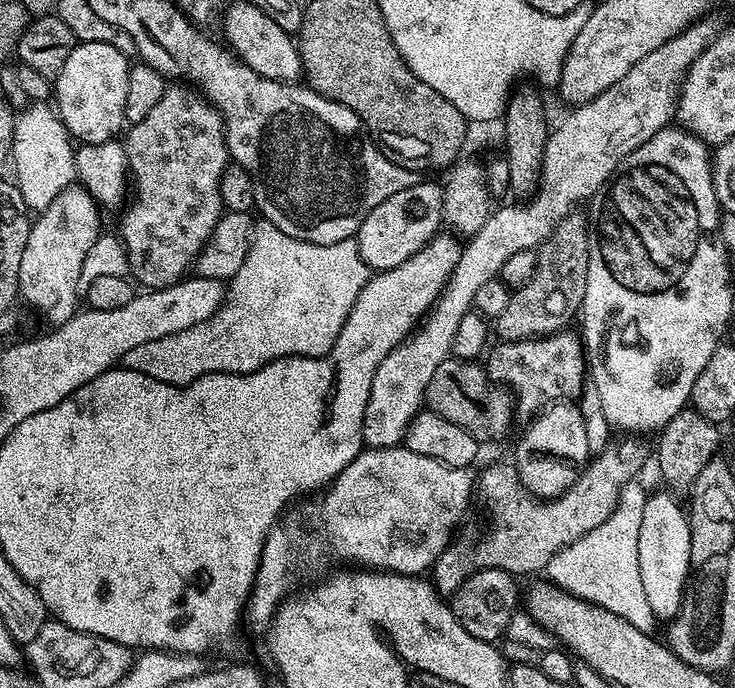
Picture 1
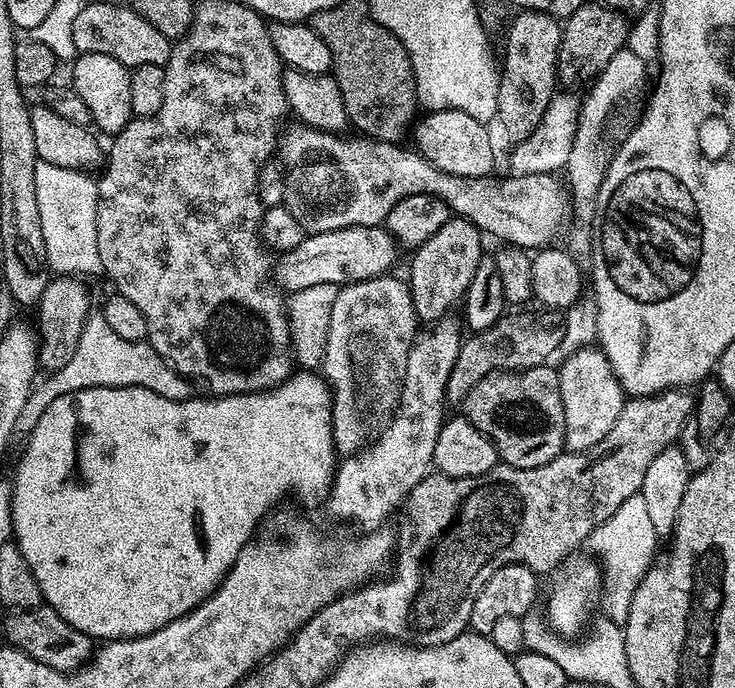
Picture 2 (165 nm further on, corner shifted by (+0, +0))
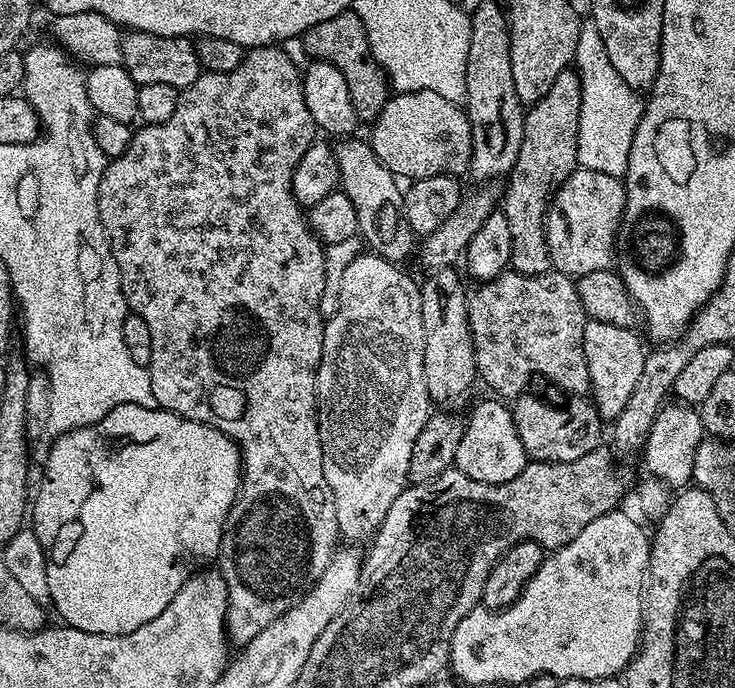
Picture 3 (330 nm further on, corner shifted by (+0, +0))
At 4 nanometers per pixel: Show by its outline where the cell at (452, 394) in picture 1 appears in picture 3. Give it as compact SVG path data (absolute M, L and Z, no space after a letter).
M525 394L511 401L512 418L522 440L524 452L529 461L542 464L574 462L584 454L590 454L601 447L600 427L602 421L595 407L587 399L576 398L573 404L559 408L556 404L547 404L536 396Z

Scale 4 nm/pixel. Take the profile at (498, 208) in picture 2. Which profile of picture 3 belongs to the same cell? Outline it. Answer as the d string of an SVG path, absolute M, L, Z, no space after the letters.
M577 167L576 171L572 172L564 183L556 189L548 209L547 216L544 217L544 233L546 234L546 246L548 253L552 256L552 268L555 271L564 273L565 276L579 278L586 274L594 274L603 268L611 269L614 264L614 257L618 247L618 233L620 230L620 221L624 218L624 181L619 176L611 176L610 174L602 174L598 170L590 170L589 168Z

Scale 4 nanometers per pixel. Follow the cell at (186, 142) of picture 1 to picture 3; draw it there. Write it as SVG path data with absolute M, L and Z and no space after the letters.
M283 47L250 48L244 53L244 61L234 71L205 71L189 88L183 89L178 110L174 110L166 122L137 127L132 133L130 146L126 146L126 154L107 161L96 191L100 224L108 235L108 244L118 262L122 290L131 315L142 318L150 329L152 353L146 367L150 374L150 390L154 390L157 405L187 420L209 424L211 428L226 433L240 446L240 491L236 493L236 501L228 511L218 557L218 571L228 587L228 638L237 646L249 644L258 638L258 634L262 634L270 622L282 618L286 610L304 597L332 561L338 548L336 540L340 536L334 494L330 494L330 486L326 486L326 478L322 474L322 442L316 421L316 376L320 373L326 323L326 317L320 312L326 282L326 248L320 237L309 228L305 209L300 207L292 193L294 166L298 166L317 132L317 126L310 118L310 110L306 110L301 69L290 62Z

